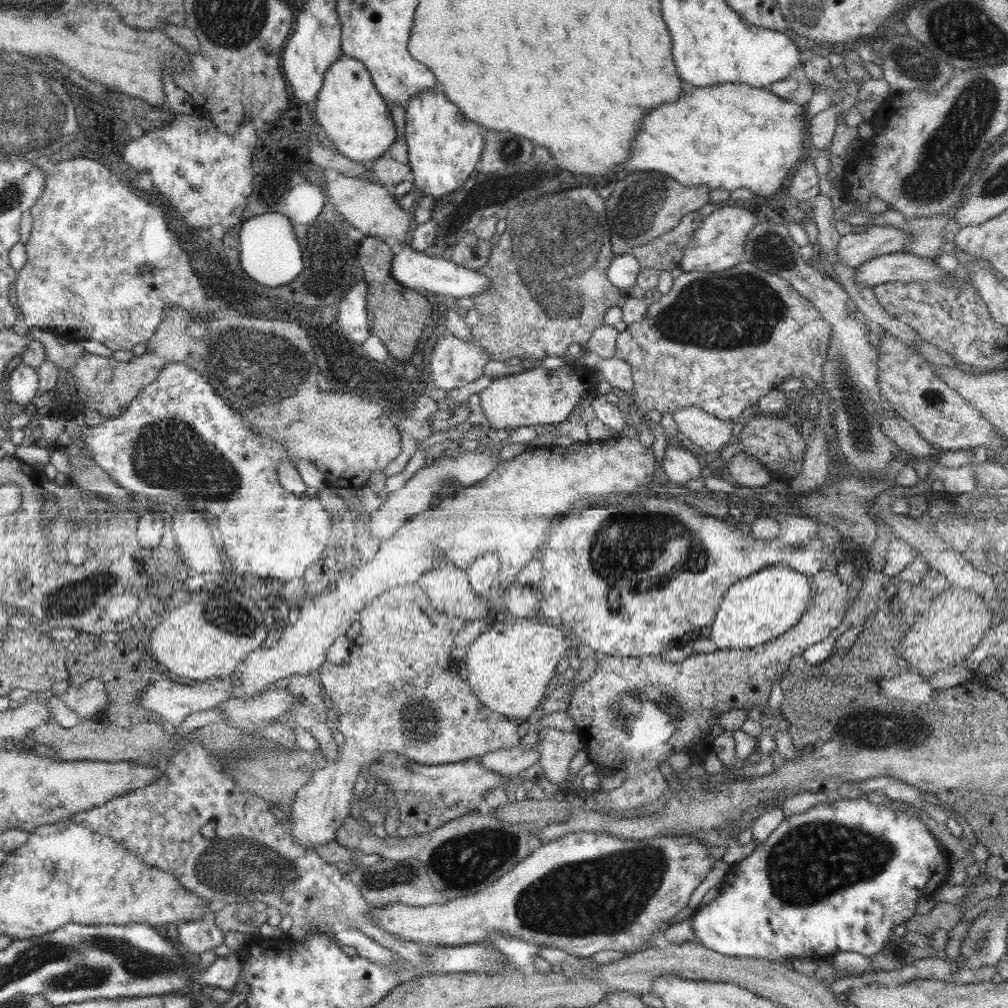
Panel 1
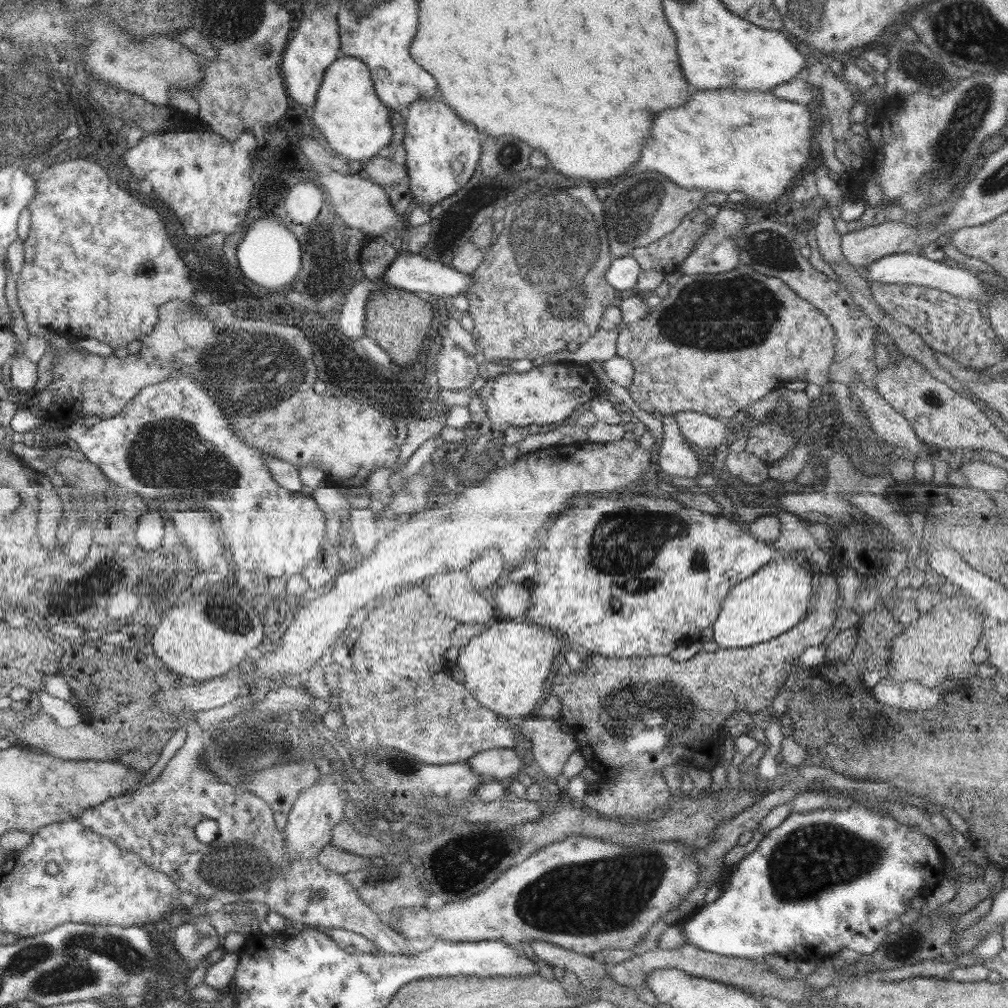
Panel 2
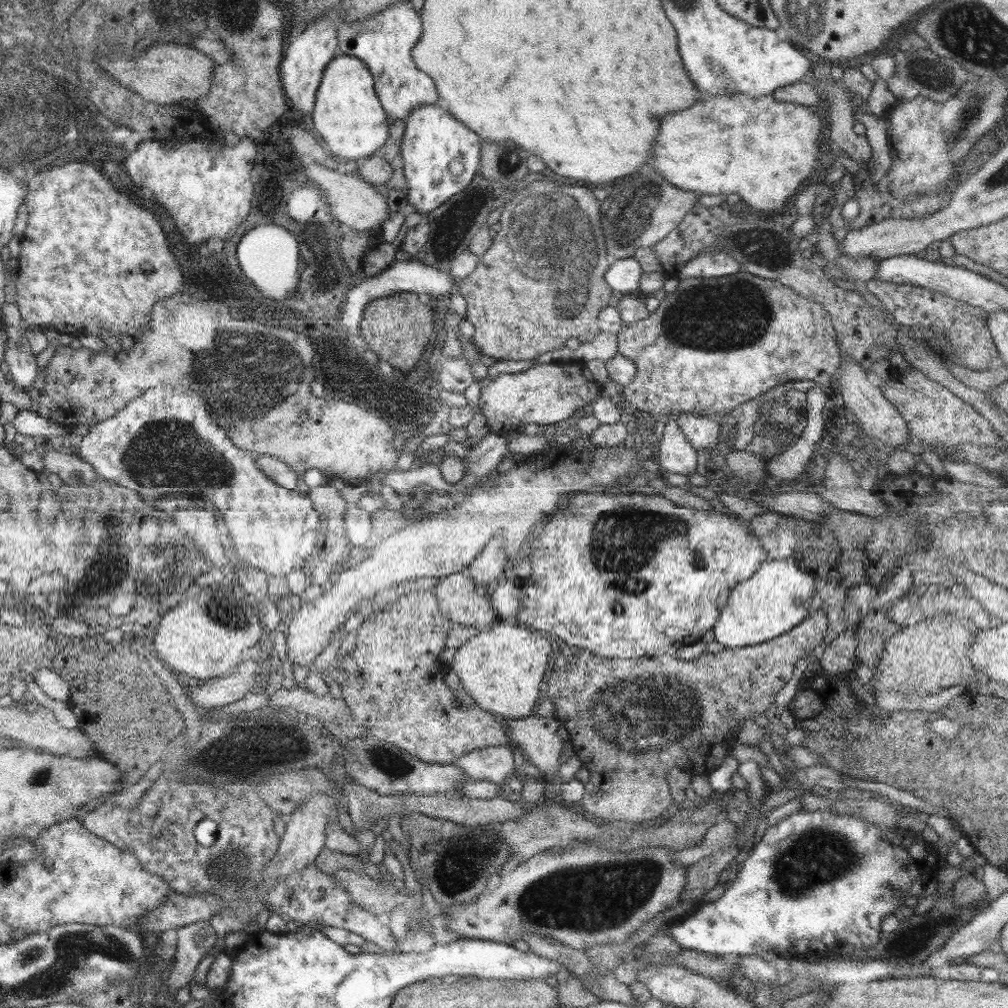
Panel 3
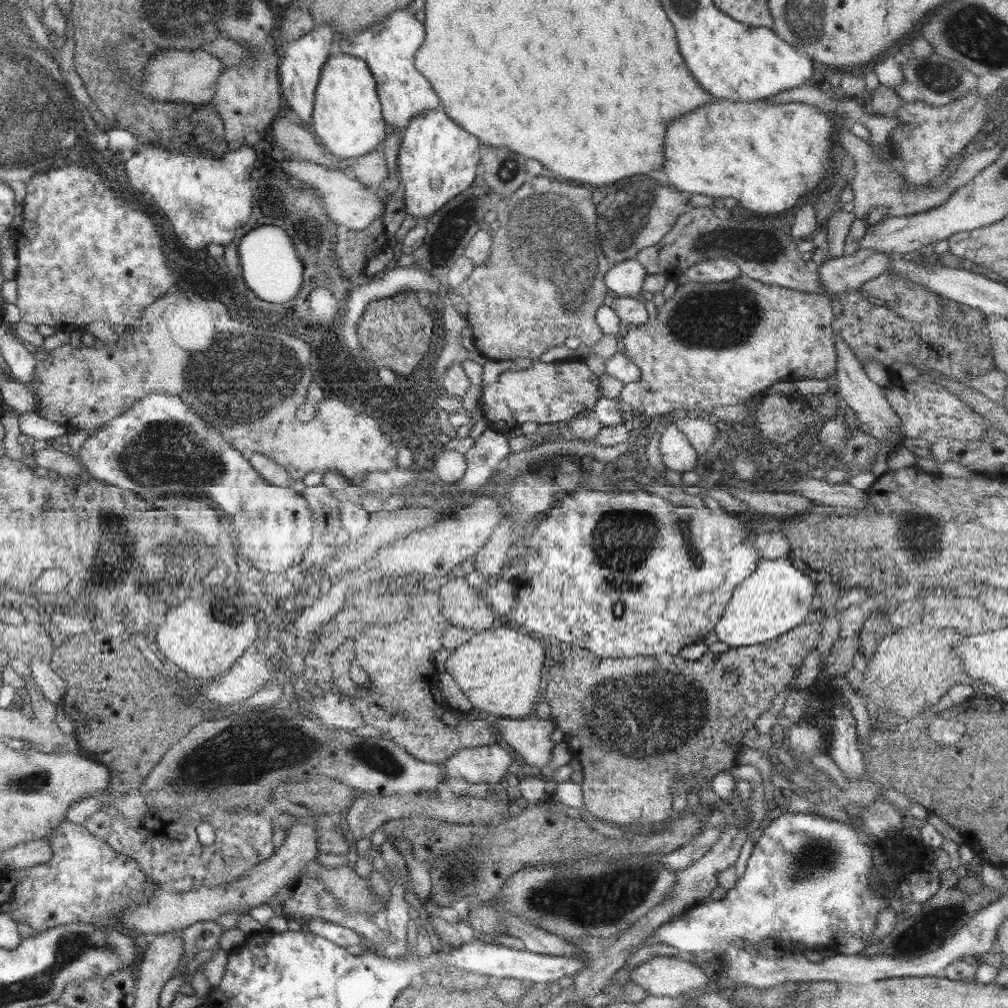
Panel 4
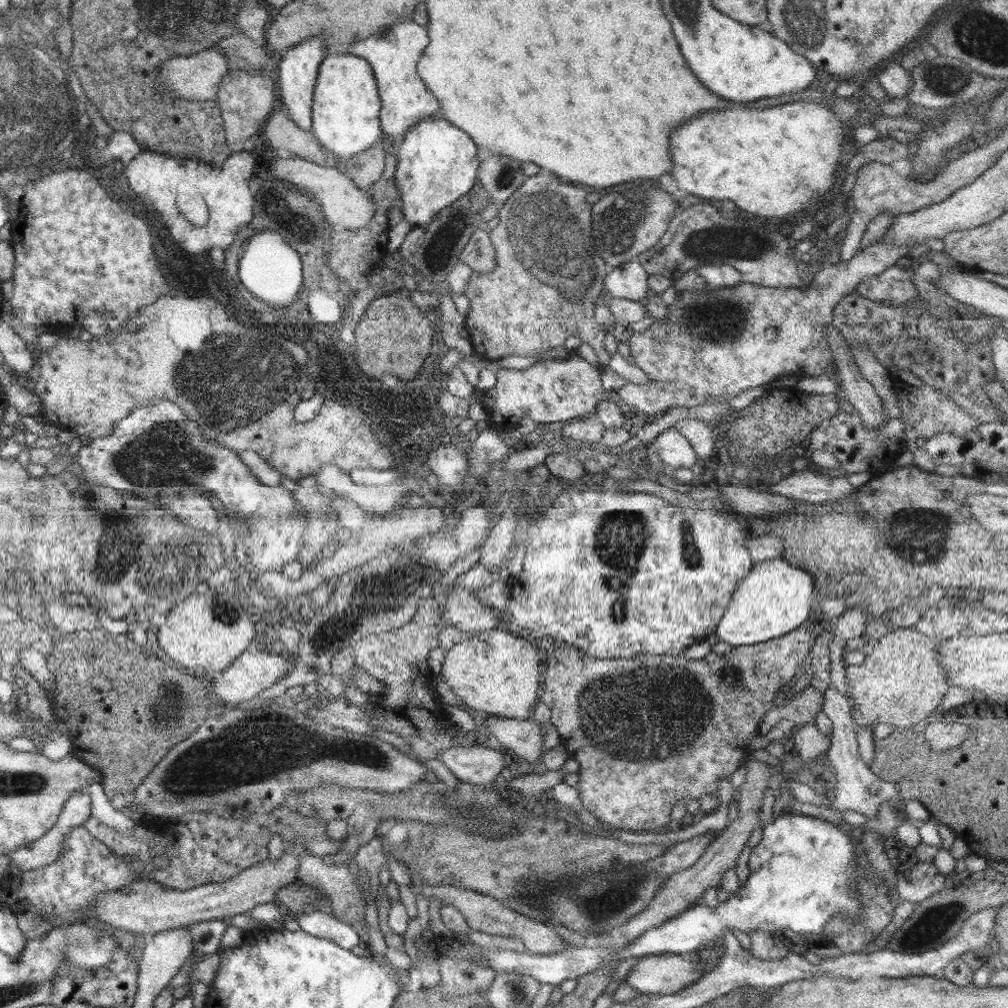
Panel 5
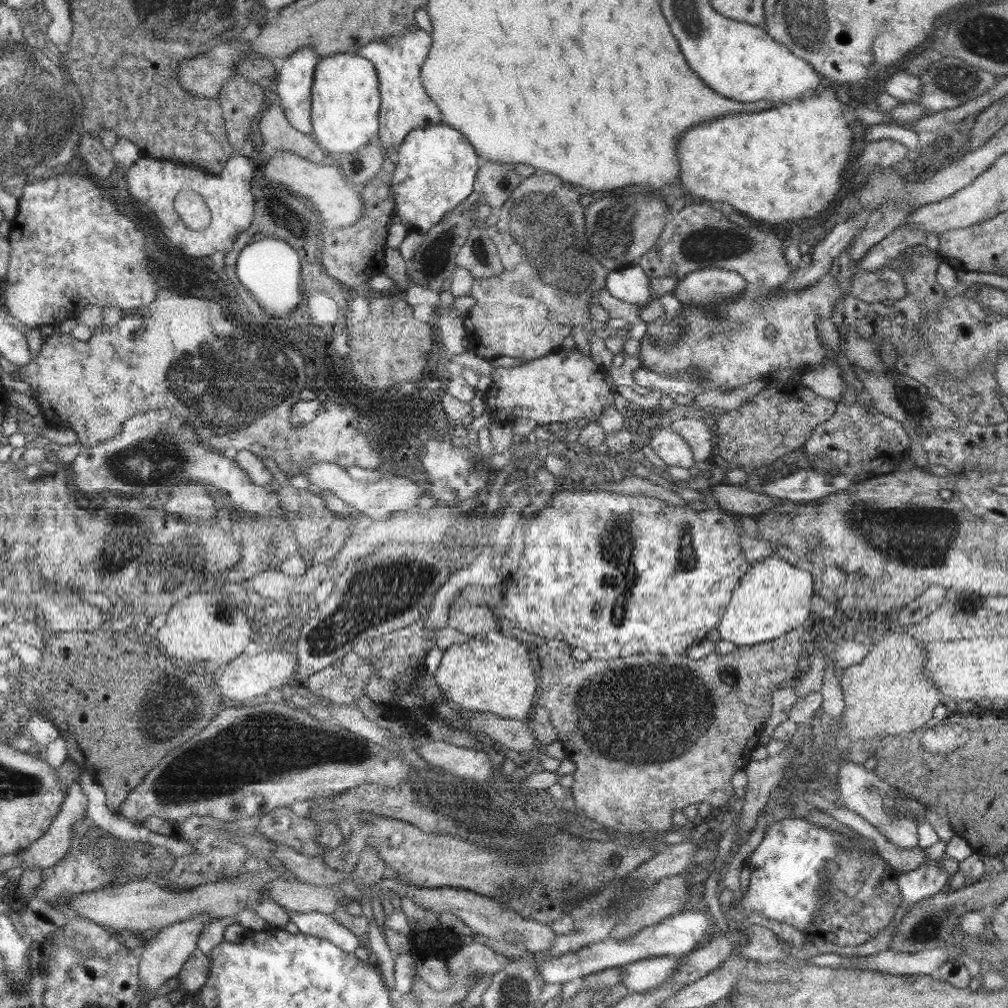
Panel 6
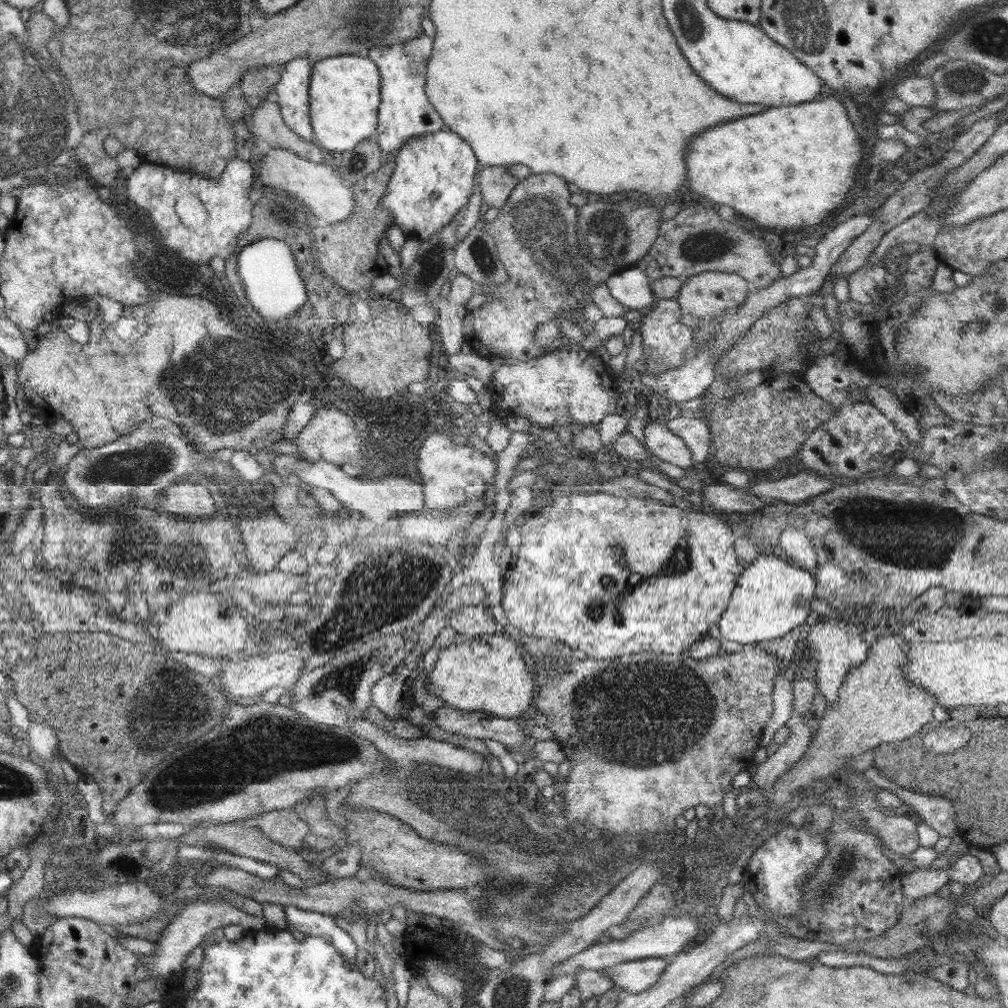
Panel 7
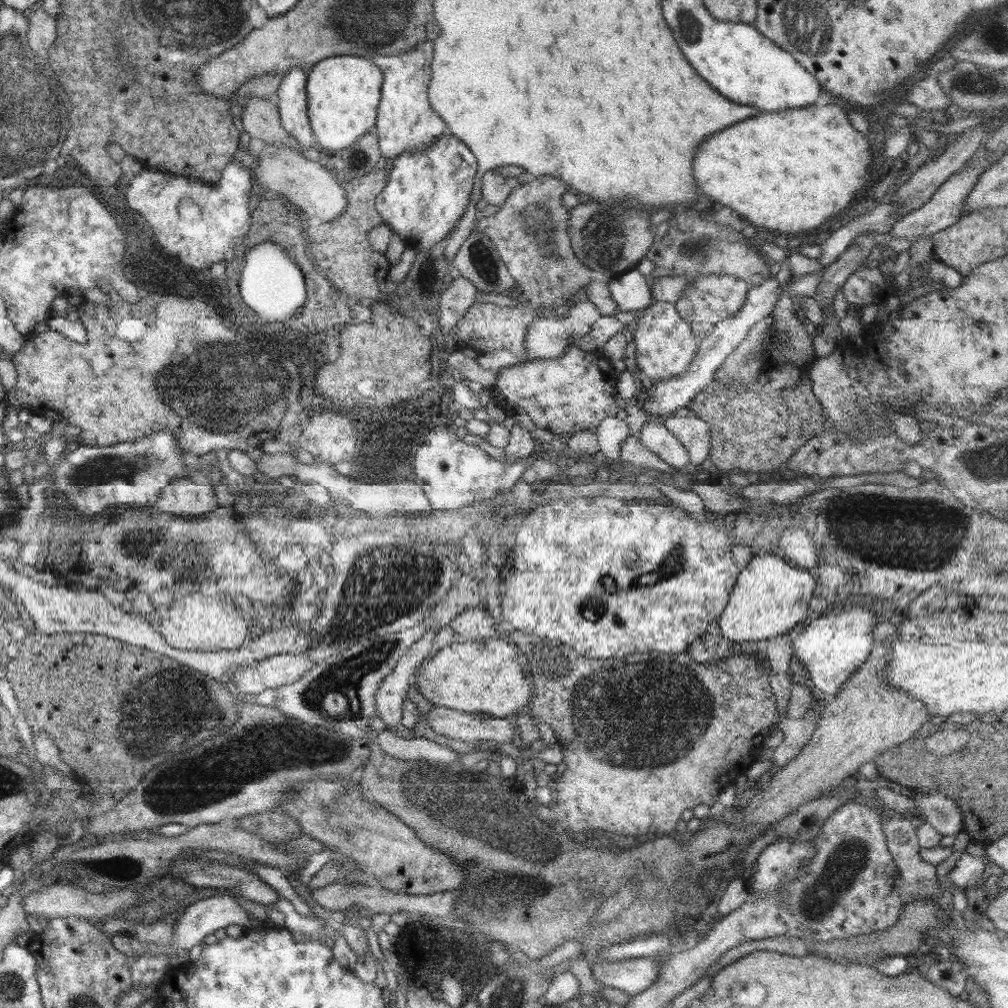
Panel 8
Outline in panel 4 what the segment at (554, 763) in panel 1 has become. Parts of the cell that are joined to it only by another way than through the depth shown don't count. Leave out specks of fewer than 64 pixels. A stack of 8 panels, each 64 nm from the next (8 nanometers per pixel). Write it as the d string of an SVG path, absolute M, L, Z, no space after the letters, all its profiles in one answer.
M532 714L524 719L510 717L492 718L501 743L520 756L525 768L542 769L548 766L554 750L552 732L557 728L551 719L542 719Z

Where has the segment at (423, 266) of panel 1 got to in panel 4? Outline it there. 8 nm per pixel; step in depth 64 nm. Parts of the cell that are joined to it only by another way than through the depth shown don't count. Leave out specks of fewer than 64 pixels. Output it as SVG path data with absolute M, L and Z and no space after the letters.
M394 267L383 274L373 276L365 284L359 285L347 296L346 324L359 324L364 309L372 300L387 299L399 291L413 291L431 294L438 291L443 280L438 280L420 267Z

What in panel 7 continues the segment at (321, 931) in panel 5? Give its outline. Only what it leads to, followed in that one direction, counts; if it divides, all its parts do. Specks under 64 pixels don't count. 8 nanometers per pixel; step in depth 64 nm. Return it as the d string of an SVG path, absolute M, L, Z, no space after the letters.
M282 906L285 909L286 929L290 926L308 936L319 936L331 942L338 953L352 963L356 960L358 947L352 939L352 936L342 927L338 926L331 915L325 915L319 912L303 911L294 908L294 906Z

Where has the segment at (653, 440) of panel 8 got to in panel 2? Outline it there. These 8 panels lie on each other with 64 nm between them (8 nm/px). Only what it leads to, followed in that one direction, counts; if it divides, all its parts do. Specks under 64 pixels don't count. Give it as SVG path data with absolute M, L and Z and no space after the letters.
M663 415L663 440L655 459L662 470L670 476L696 478L701 472L700 464L690 443L682 436L674 415Z

